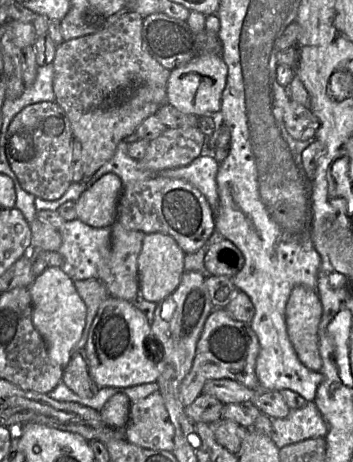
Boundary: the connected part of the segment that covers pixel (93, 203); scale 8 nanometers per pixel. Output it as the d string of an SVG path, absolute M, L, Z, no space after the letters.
M105 174L75 202L77 219L94 228L112 226L122 190L122 181L116 174Z

